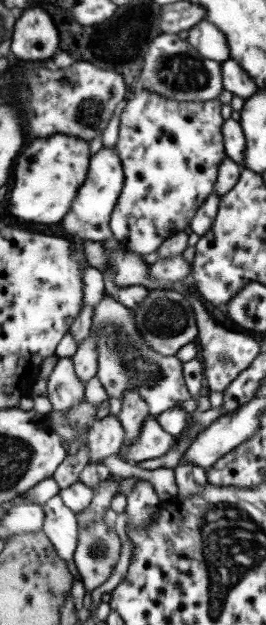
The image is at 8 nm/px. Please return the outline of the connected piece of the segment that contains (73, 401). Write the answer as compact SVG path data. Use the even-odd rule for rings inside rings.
M57 357L57 366L47 380L47 397L54 410L67 412L85 401L85 382L76 373L72 357Z

